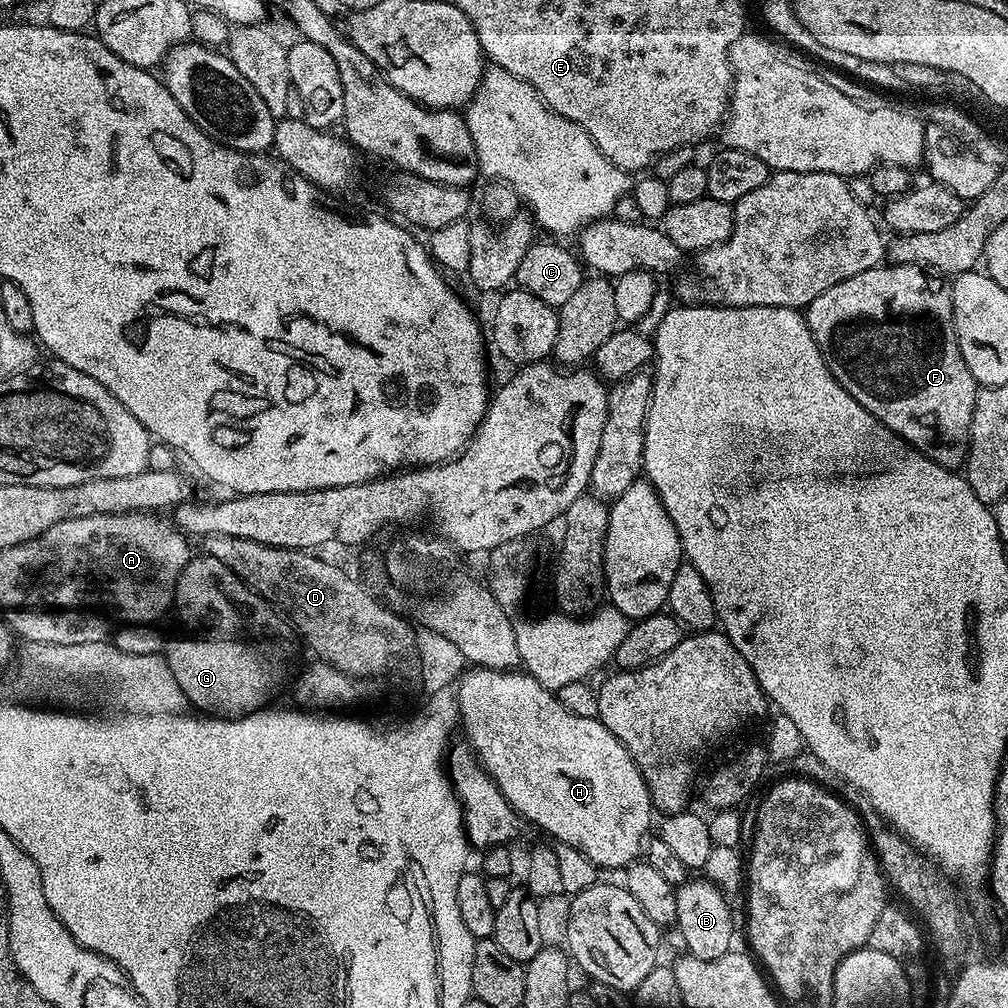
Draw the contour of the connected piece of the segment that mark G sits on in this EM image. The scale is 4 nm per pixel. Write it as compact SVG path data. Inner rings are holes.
M207 554L193 555L176 583L174 604L177 609L180 607L184 636L164 640L156 626L129 624L115 633L114 643L118 650L126 654L159 656L162 653L174 678L178 678L178 686L182 686L182 694L186 694L197 710L222 720L237 720L239 716L261 711L271 701L268 699L287 682L288 675L290 680L298 645L291 623L253 588L239 580L225 564L218 562L218 558Z

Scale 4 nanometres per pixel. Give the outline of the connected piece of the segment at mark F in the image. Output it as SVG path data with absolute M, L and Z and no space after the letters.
M888 262L879 268L862 270L862 274L854 274L854 278L846 278L834 286L830 286L830 290L818 294L818 298L814 298L814 302L810 302L807 306L806 319L810 326L810 334L814 334L814 342L818 342L818 350L838 383L867 412L874 414L878 418L878 422L886 425L895 436L905 440L911 448L916 448L938 466L956 470L968 458L968 441L972 435L972 415L976 405L978 385L975 378L970 374L970 370L962 358L962 350L958 346L956 327L952 317L952 289L946 283L946 280L944 284L944 280L943 275L933 274L929 269L920 268L916 264L893 264Z

